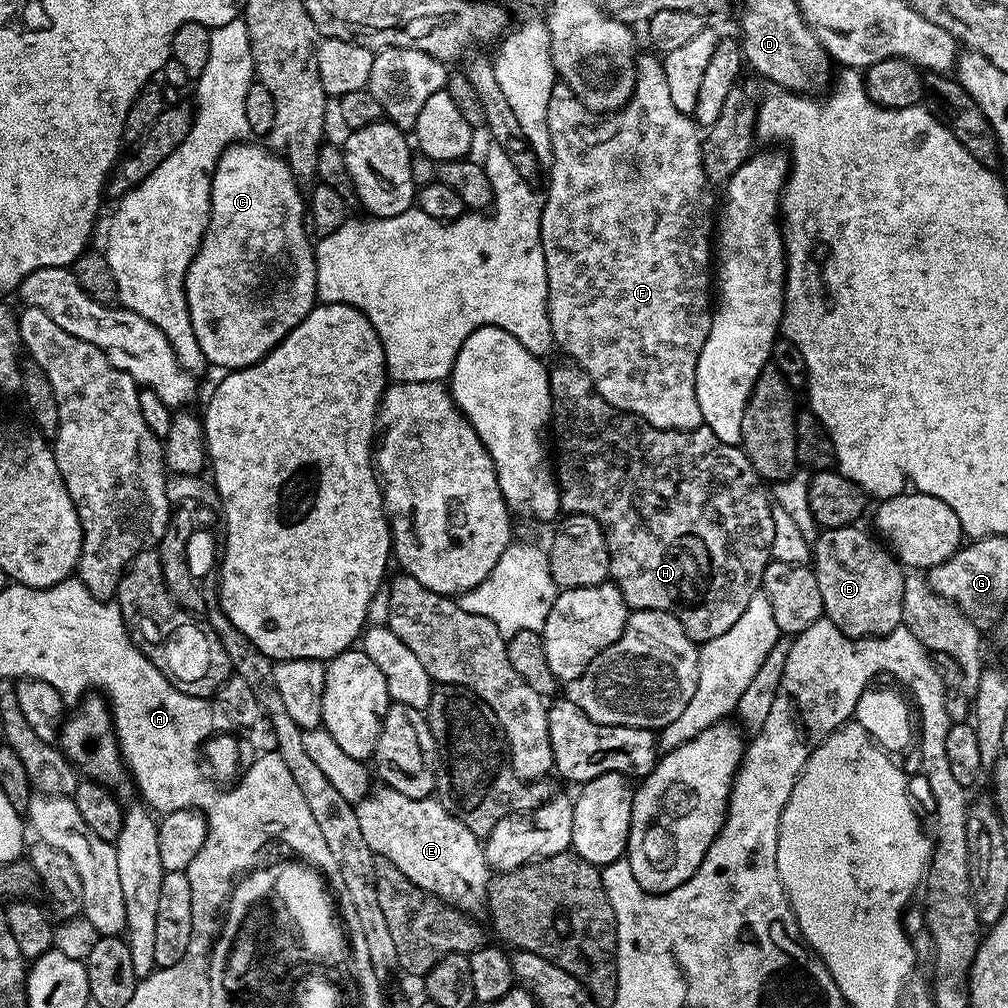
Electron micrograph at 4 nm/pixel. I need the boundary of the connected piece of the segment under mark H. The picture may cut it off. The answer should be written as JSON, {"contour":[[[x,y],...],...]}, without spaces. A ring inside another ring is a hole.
{"contour":[[[574,362],[551,365],[548,381],[552,391],[552,423],[554,433],[554,471],[556,483],[560,485],[560,506],[565,513],[581,512],[594,518],[602,526],[606,534],[606,546],[610,550],[610,580],[624,595],[629,609],[645,612],[658,610],[668,612],[686,630],[686,634],[697,645],[705,644],[710,638],[718,638],[718,634],[726,634],[738,618],[742,618],[742,610],[750,606],[750,598],[761,591],[764,583],[764,571],[772,560],[772,543],[774,542],[773,501],[765,481],[754,470],[750,458],[744,453],[743,447],[722,442],[714,430],[707,426],[691,428],[689,432],[679,432],[669,428],[656,428],[641,416],[632,416],[629,412],[619,412],[612,408],[592,387],[592,379]]]}

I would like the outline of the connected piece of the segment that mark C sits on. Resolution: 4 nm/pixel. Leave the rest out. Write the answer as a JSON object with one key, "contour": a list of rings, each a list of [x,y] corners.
{"contour":[[[260,142],[231,144],[218,158],[218,166],[212,176],[212,213],[208,219],[200,248],[188,267],[184,283],[184,293],[190,310],[190,322],[194,326],[198,346],[202,346],[202,354],[206,354],[209,365],[216,367],[217,364],[218,367],[224,368],[223,370],[235,370],[248,368],[250,365],[258,363],[269,352],[274,351],[284,341],[286,334],[290,334],[290,330],[294,330],[294,326],[298,326],[298,322],[302,322],[302,318],[306,318],[306,314],[310,314],[316,307],[318,303],[316,298],[316,254],[313,241],[311,239],[308,241],[310,228],[306,223],[306,196],[305,193],[300,193],[300,184],[301,181],[294,175],[292,167],[284,158],[277,156],[271,148]]]}

